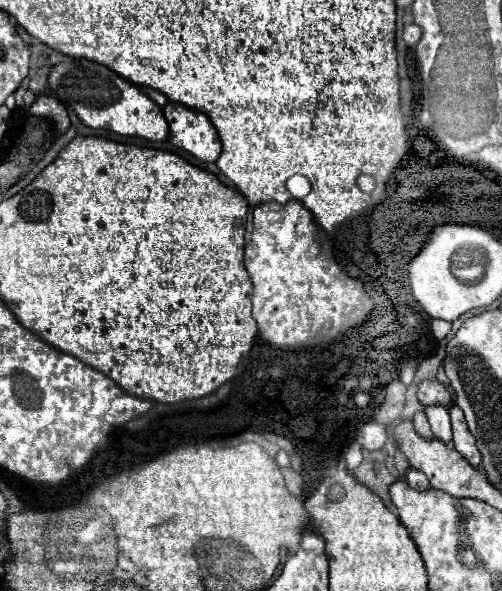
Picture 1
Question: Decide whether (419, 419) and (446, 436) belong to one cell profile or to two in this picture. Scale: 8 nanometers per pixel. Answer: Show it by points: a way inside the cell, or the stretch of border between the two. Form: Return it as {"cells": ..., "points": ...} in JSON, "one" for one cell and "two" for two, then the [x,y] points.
{"cells":"two","points":[[424,411],[426,418],[428,419],[428,422],[430,422],[431,431],[433,432],[433,435],[436,436],[437,439]]}

